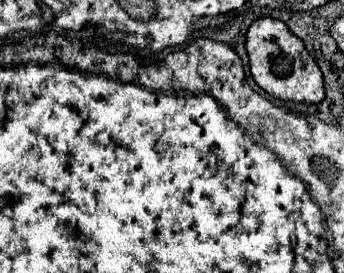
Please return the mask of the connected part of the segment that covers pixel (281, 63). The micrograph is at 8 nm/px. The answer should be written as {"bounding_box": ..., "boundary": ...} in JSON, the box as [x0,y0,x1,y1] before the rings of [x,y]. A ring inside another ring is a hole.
{"bounding_box":[247,17,323,103],"boundary":[[[261,17],[255,19],[247,31],[247,53],[249,53],[249,67],[255,83],[267,91],[269,95],[283,99],[283,101],[297,101],[297,103],[321,103],[323,93],[323,75],[315,63],[315,59],[307,53],[303,41],[293,35],[283,21]],[[291,49],[291,55],[285,53]]]}

